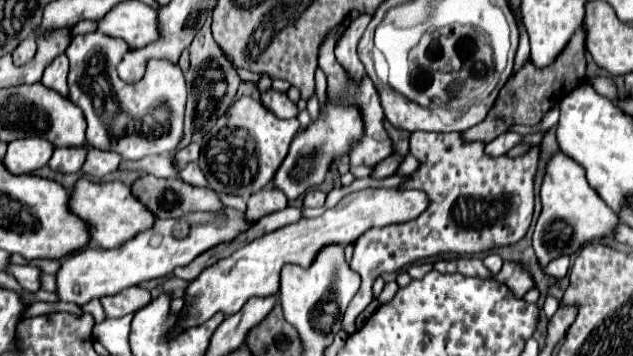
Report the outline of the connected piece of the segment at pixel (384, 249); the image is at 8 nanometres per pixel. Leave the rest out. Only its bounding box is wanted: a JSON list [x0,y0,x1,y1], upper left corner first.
[345,132,541,334]

